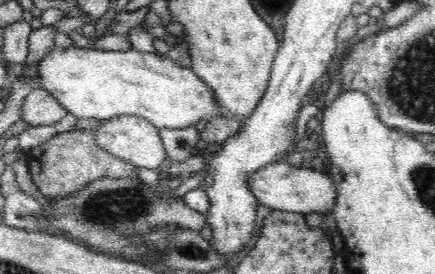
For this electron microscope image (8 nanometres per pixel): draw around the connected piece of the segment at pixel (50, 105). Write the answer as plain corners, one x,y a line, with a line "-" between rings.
43,88
29,92
21,106
21,119
33,127
59,122
66,114
67,109
59,104
57,97

